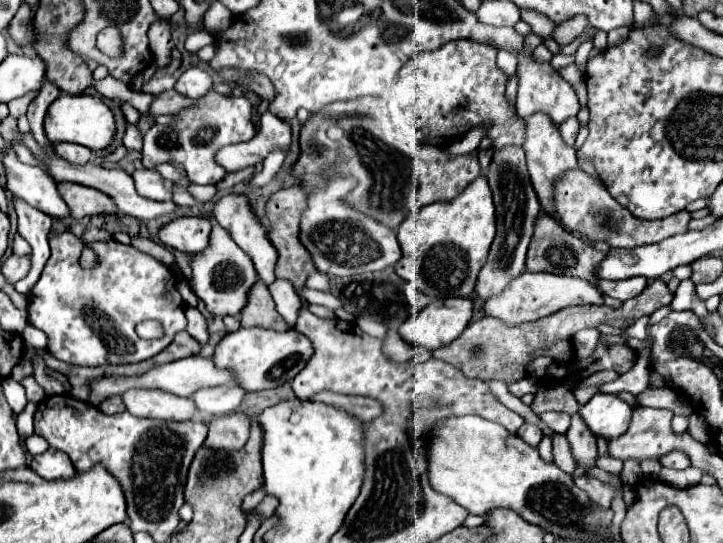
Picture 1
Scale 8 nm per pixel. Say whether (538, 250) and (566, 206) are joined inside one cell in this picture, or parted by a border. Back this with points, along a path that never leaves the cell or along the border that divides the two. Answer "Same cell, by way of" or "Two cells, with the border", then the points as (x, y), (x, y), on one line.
Two cells, with the border (555, 215), (566, 230), (580, 235), (582, 238), (593, 243)

